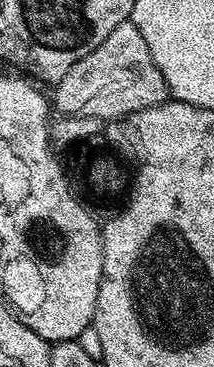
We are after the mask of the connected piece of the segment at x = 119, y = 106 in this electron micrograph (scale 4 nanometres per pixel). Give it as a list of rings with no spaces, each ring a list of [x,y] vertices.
[[[131,22],[114,26],[114,30],[110,30],[110,34],[106,34],[106,38],[102,38],[102,42],[94,46],[90,54],[86,54],[86,58],[74,62],[74,66],[70,66],[70,70],[60,80],[60,83],[55,85],[54,92],[56,92],[54,108],[55,111],[57,108],[57,113],[65,116],[93,116],[101,122],[116,120],[119,116],[121,118],[133,116],[134,113],[144,108],[153,108],[165,103],[170,96],[168,84],[162,78],[150,54],[150,46],[146,46],[146,40],[142,38],[138,26],[134,26]]]

